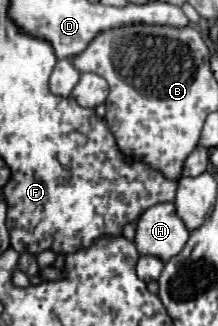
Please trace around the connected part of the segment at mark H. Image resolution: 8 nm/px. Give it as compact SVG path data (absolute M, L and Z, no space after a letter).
M162 202L150 206L140 216L134 244L140 254L150 254L168 262L184 248L188 234L190 232L184 226L184 222L178 218L174 204Z

